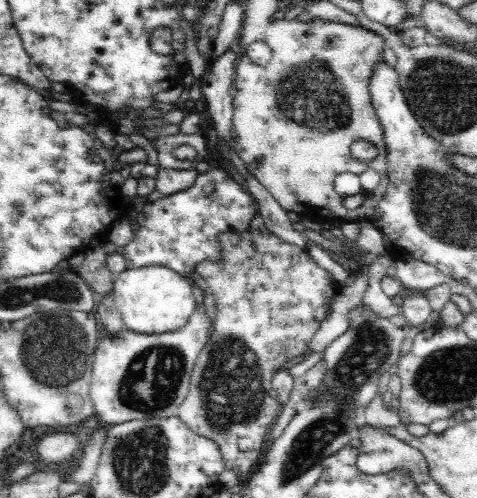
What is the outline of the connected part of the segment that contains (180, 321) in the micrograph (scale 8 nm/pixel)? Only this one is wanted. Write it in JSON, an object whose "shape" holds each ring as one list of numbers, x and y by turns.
{"shape":[[162,265,127,268,117,275,112,291,125,329,137,334,166,334,184,328,196,310,192,284,187,278]]}

